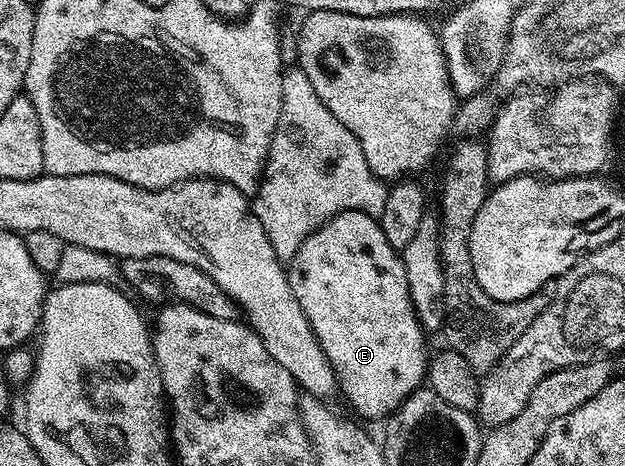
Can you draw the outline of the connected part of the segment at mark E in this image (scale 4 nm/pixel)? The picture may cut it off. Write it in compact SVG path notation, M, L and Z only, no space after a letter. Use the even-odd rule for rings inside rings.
M344 211L306 237L287 268L302 313L310 321L318 341L336 374L339 394L364 419L391 416L396 408L425 382L430 351L424 348L426 332L410 301L404 260L386 241L379 222L361 211Z

